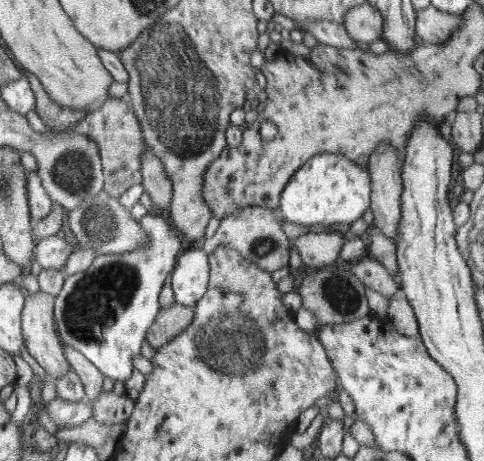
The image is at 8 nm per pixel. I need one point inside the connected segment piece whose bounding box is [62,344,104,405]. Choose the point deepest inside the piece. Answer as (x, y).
(91, 377)

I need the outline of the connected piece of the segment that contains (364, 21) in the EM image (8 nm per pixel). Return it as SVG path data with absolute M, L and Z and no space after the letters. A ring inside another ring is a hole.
M368 2L350 8L343 18L346 33L356 43L371 44L381 39L384 27L381 13Z

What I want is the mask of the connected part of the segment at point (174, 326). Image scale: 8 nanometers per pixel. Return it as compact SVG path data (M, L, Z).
M176 302L170 306L161 307L156 322L150 327L147 336L148 343L154 347L154 350L164 347L193 323L195 315L193 307Z

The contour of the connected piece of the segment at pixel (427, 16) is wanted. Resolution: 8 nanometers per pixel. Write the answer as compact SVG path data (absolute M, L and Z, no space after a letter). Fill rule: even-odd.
M433 5L419 10L415 21L415 32L424 44L443 44L460 27L462 15L438 11Z

